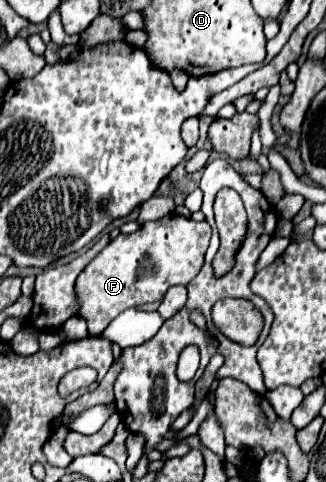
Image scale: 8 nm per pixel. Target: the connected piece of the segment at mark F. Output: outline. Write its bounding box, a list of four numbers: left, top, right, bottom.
[76,214,210,336]

